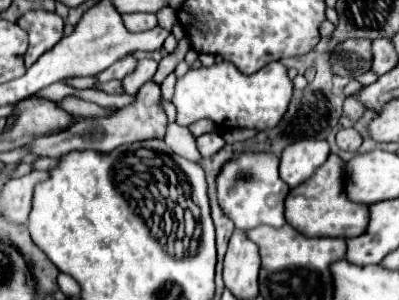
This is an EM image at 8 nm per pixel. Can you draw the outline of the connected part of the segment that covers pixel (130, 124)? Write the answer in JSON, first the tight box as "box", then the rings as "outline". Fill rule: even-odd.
{"box":[24,79,168,159],"outline":[[[150,79],[140,87],[140,91],[136,95],[136,101],[132,105],[116,111],[116,115],[102,117],[102,119],[82,119],[66,131],[38,137],[24,147],[34,157],[52,157],[52,159],[56,159],[60,155],[66,155],[74,149],[96,149],[96,151],[102,151],[102,153],[110,153],[112,149],[116,149],[124,143],[144,141],[144,139],[152,139],[152,137],[164,137],[166,123],[168,123],[168,119],[166,119],[164,111],[160,109],[160,85],[154,79]]]}

